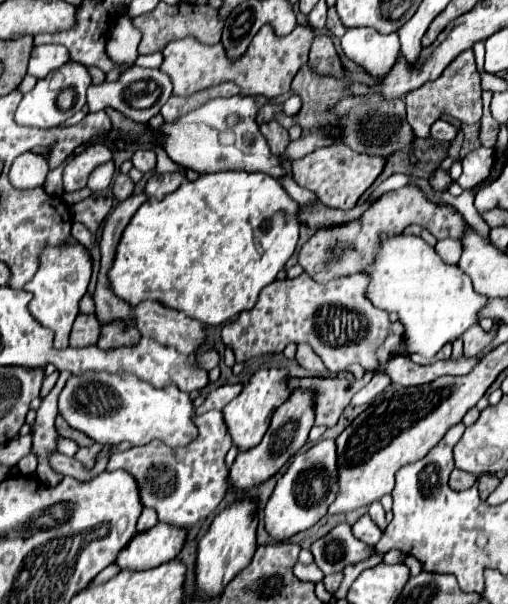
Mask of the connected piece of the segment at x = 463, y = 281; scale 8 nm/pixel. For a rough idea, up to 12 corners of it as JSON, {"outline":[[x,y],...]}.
{"outline":[[382,235],[372,303],[432,357],[486,297],[416,235]]}

